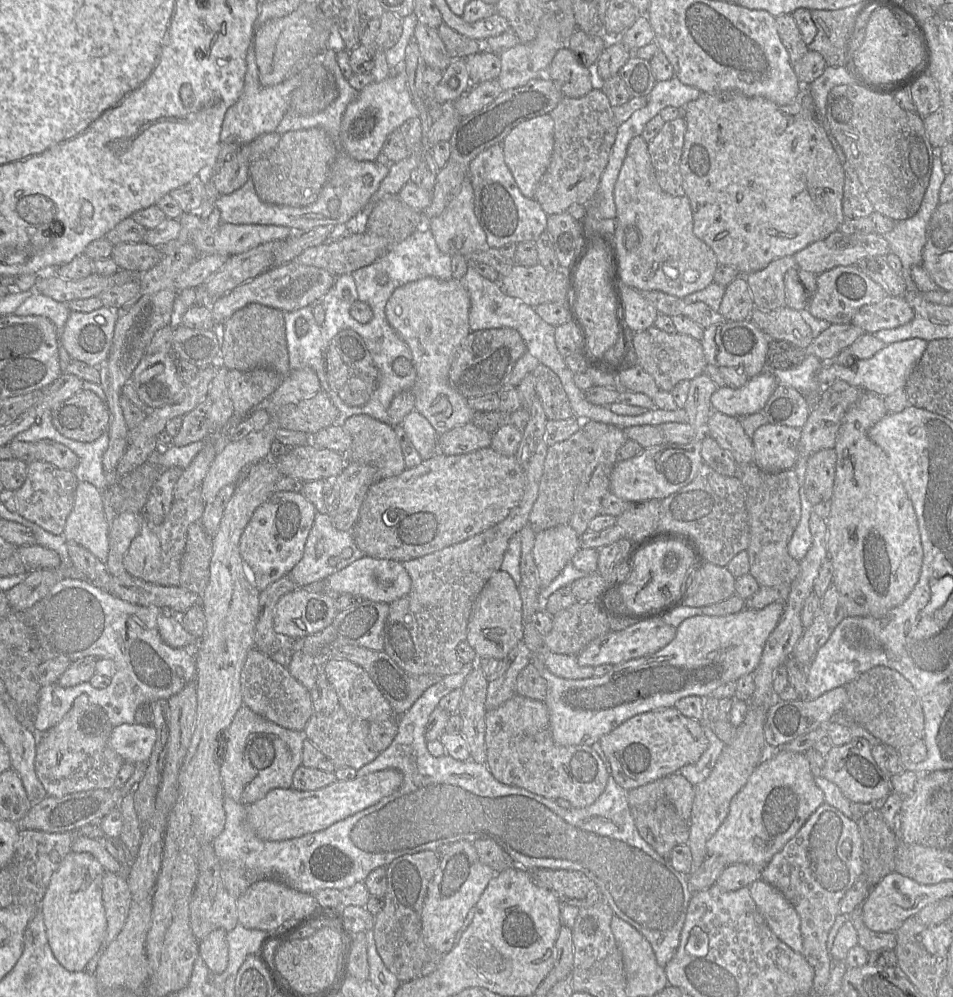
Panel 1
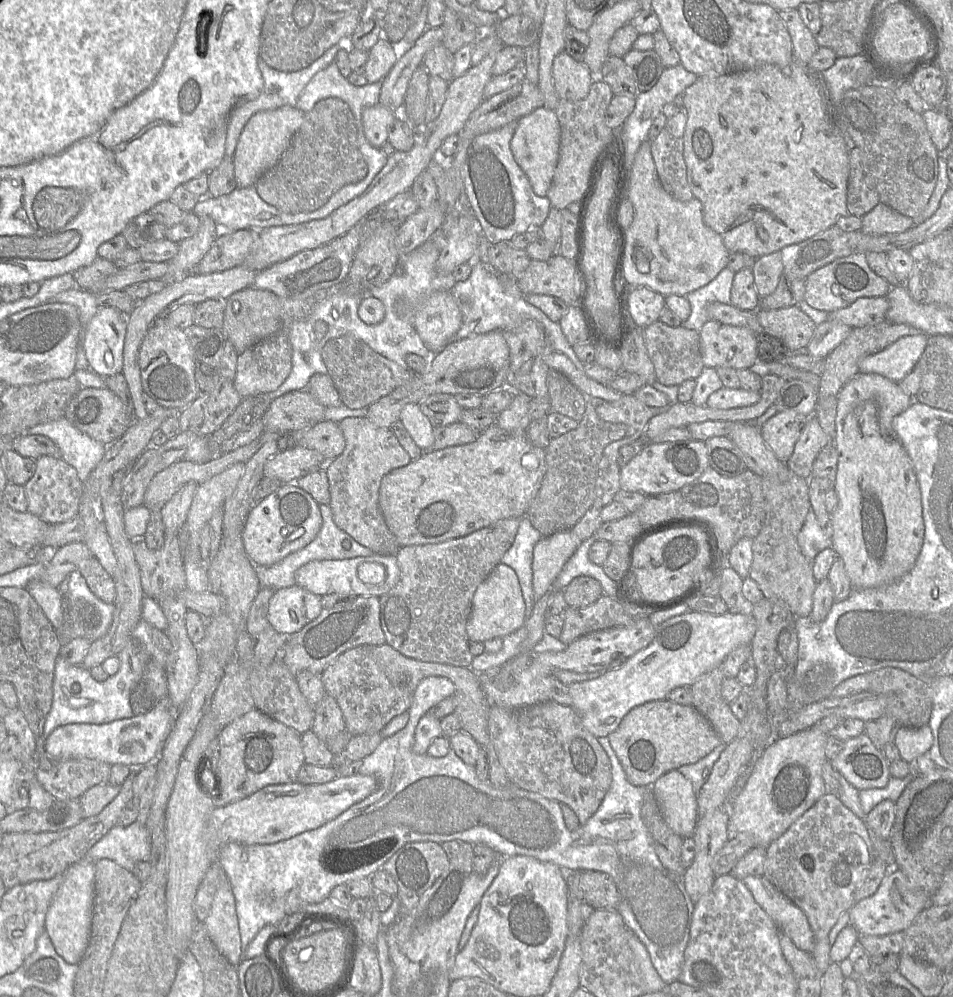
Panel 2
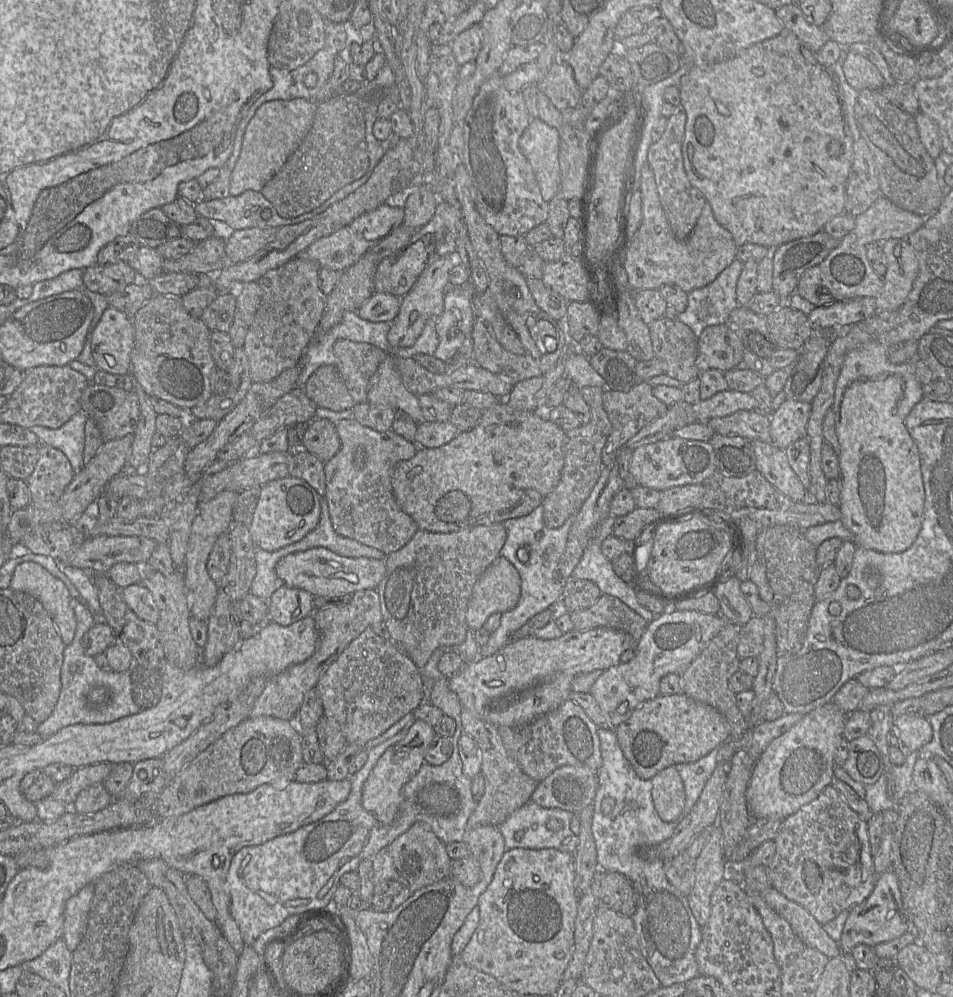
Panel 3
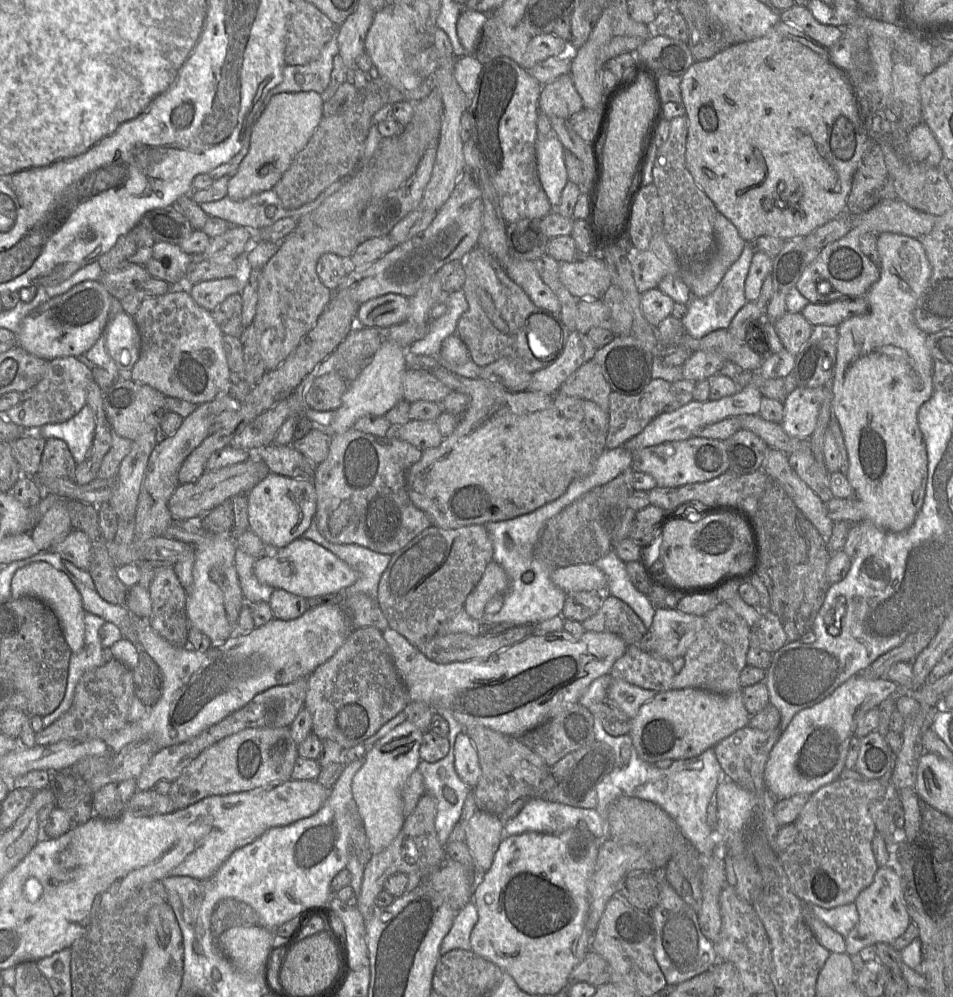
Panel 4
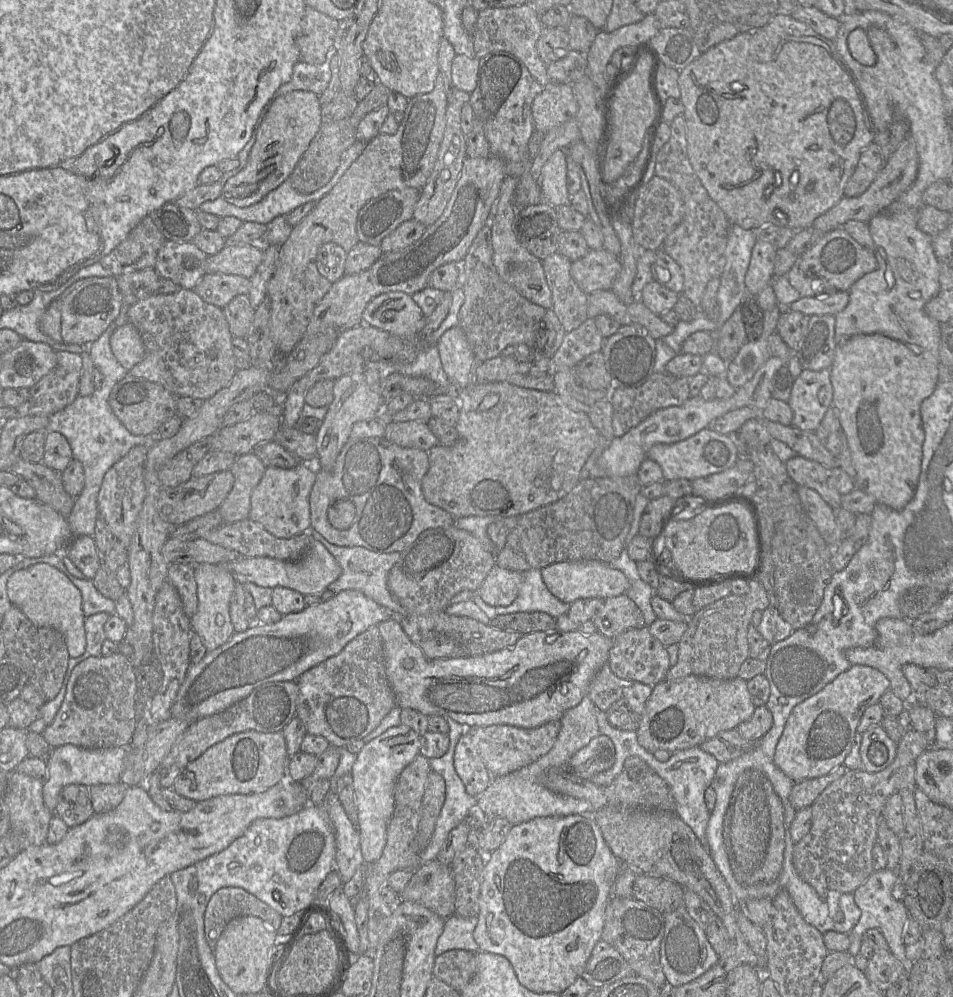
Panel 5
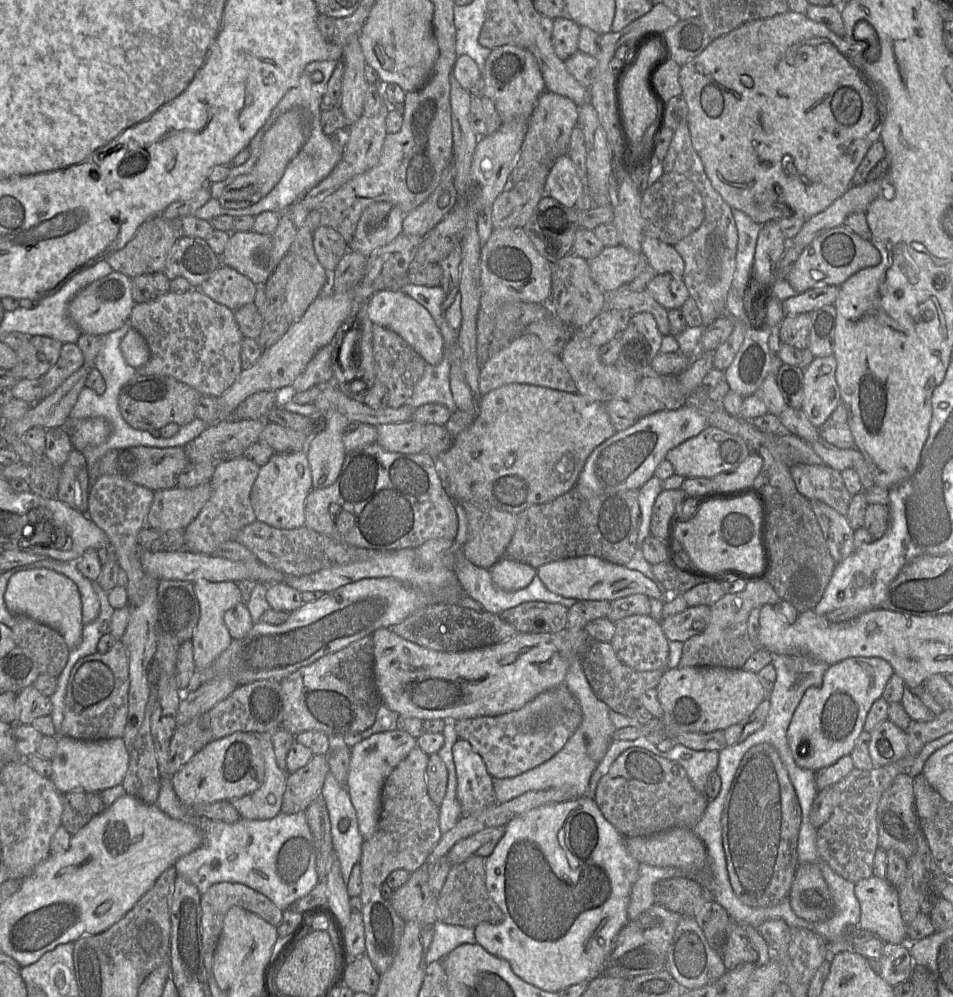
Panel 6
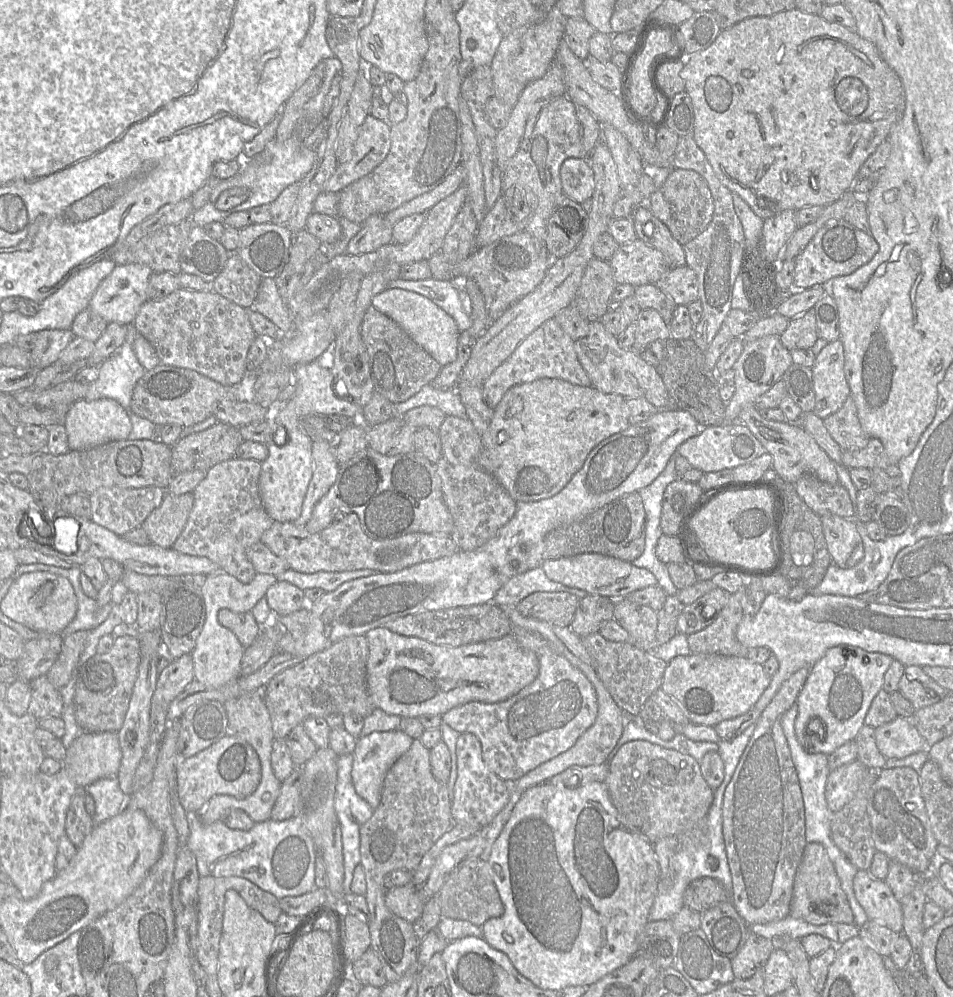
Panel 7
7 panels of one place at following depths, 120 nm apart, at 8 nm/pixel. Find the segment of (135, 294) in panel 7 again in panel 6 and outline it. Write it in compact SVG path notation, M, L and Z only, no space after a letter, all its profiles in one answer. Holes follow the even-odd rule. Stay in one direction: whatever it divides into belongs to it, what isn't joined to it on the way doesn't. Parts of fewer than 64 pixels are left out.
M113 271L83 288L70 302L68 313L82 333L104 336L128 322L134 305L132 279Z

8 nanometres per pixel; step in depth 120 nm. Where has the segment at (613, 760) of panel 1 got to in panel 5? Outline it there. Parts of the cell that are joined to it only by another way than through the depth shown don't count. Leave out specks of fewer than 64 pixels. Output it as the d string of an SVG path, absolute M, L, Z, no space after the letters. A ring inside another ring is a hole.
M690 675L673 681L662 681L653 687L646 702L637 732L638 743L651 753L658 750L677 752L699 747L721 732L735 729L750 719L755 711L747 681L739 676L716 679Z

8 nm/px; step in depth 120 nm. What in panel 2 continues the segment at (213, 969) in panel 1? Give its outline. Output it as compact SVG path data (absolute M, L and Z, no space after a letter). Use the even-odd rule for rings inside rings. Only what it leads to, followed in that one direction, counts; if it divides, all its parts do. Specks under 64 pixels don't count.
M229 883L215 893L209 916L204 921L208 934L219 952L234 966L241 959L241 938L235 897Z

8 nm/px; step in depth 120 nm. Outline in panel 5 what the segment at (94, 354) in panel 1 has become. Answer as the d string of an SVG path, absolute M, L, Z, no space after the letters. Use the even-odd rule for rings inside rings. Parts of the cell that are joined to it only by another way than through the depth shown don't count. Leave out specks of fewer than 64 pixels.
M131 322L118 327L113 332L110 337L110 347L117 361L129 371L145 356L142 337Z

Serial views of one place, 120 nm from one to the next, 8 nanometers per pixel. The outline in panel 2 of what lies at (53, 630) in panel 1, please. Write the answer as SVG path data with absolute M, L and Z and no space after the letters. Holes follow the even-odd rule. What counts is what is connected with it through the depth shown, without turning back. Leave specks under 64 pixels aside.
M73 571L68 575L63 597L63 624L56 629L57 634L62 644L75 638L94 642L108 631L113 613L114 605L97 598L81 573ZM141 619L125 647L117 654L120 660L118 672L109 676L104 682L94 680L89 669L82 665L72 665L59 655L54 670L52 706L46 717L42 734L44 742L55 728L62 725L106 724L134 717L130 702L132 690L142 681L148 663L154 662L165 667L170 651L171 642L167 634Z

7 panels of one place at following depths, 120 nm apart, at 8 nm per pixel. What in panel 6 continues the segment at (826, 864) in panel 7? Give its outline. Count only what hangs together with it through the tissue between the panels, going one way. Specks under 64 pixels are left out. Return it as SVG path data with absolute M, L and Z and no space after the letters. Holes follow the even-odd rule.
M817 864L799 865L789 893L795 914L809 922L823 922L835 912L828 884Z

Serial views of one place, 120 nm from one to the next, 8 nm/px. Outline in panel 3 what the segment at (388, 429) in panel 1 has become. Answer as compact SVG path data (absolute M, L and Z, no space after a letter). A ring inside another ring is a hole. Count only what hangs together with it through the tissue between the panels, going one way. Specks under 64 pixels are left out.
M354 418L341 420L336 424L336 430L341 441L341 448L335 454L335 456L333 456L329 461L324 463L326 491L324 497L322 497L327 500L331 523L333 525L335 532L341 536L355 539L362 544L376 548L386 555L399 550L410 541L410 539L419 530L419 528L416 522L408 514L406 514L396 502L394 491L391 484L391 472L397 463L413 458L416 455L419 446L417 446L416 443L406 440L405 438L398 435L392 430L389 430L387 432L378 432L361 425Z

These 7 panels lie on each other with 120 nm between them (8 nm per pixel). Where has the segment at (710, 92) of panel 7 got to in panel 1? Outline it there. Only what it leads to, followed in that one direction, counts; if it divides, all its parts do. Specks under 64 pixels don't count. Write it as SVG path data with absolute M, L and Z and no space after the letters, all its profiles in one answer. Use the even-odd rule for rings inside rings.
M801 85L795 101L789 105L778 105L763 97L748 97L739 91L702 92L698 99L686 104L685 112L681 111L681 116L686 119L687 129L680 160L680 172L683 188L693 213L693 232L714 251L719 265L733 266L742 276L762 270L776 259L794 256L812 243L824 240L837 231L845 221L842 209L844 169L827 131L817 118L815 104L808 87L809 85Z

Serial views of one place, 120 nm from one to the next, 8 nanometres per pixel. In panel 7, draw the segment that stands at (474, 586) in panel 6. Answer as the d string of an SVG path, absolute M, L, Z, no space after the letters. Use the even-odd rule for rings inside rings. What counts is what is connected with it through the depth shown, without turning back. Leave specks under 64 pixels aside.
M536 567L509 578L497 591L490 603L502 608L510 608L516 606L531 593L555 591L567 591L576 595L579 599L587 595L582 589L571 588L550 580L542 567Z

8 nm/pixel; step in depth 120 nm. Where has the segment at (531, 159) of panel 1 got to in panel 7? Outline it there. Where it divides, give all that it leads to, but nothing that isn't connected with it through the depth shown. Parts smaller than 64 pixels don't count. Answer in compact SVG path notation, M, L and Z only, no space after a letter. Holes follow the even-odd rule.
M568 158L560 167L563 195L581 204L594 192L594 173L587 159Z

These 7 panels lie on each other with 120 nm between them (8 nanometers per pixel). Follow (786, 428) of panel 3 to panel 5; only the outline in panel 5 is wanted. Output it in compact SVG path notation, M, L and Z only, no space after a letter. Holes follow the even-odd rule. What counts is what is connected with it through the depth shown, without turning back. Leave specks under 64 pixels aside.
M829 368L820 371L804 369L796 378L789 406L793 412L792 426L815 432L832 406L833 386Z

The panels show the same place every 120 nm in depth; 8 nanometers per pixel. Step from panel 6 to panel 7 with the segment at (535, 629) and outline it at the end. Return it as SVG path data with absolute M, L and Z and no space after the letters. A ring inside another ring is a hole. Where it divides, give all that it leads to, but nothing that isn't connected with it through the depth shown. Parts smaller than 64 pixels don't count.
M567 591L534 592L516 608L523 616L546 621L552 626L570 626L580 599Z

